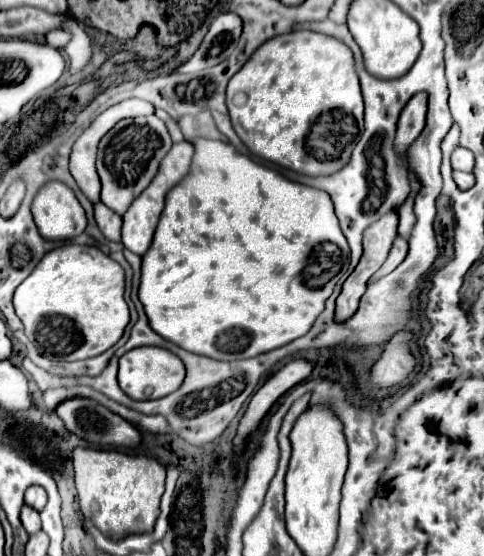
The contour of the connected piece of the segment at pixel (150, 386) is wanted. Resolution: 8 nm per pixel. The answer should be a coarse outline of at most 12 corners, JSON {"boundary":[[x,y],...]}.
{"boundary":[[153,345],[119,359],[119,385],[135,401],[173,393],[183,361]]}

